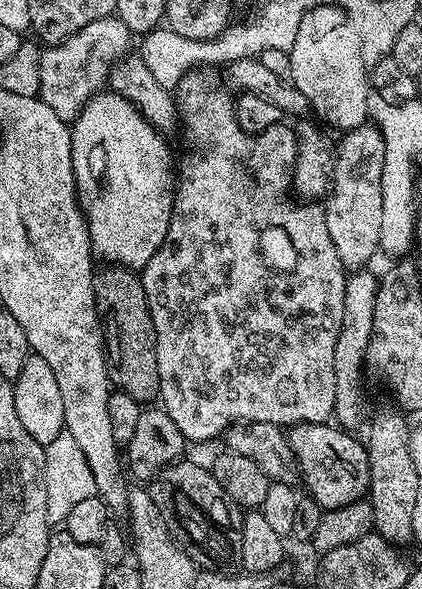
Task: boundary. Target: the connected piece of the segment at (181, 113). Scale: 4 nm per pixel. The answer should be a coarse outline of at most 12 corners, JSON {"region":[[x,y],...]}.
{"region":[[192,69],[141,278],[184,440],[363,419],[379,279]]}

